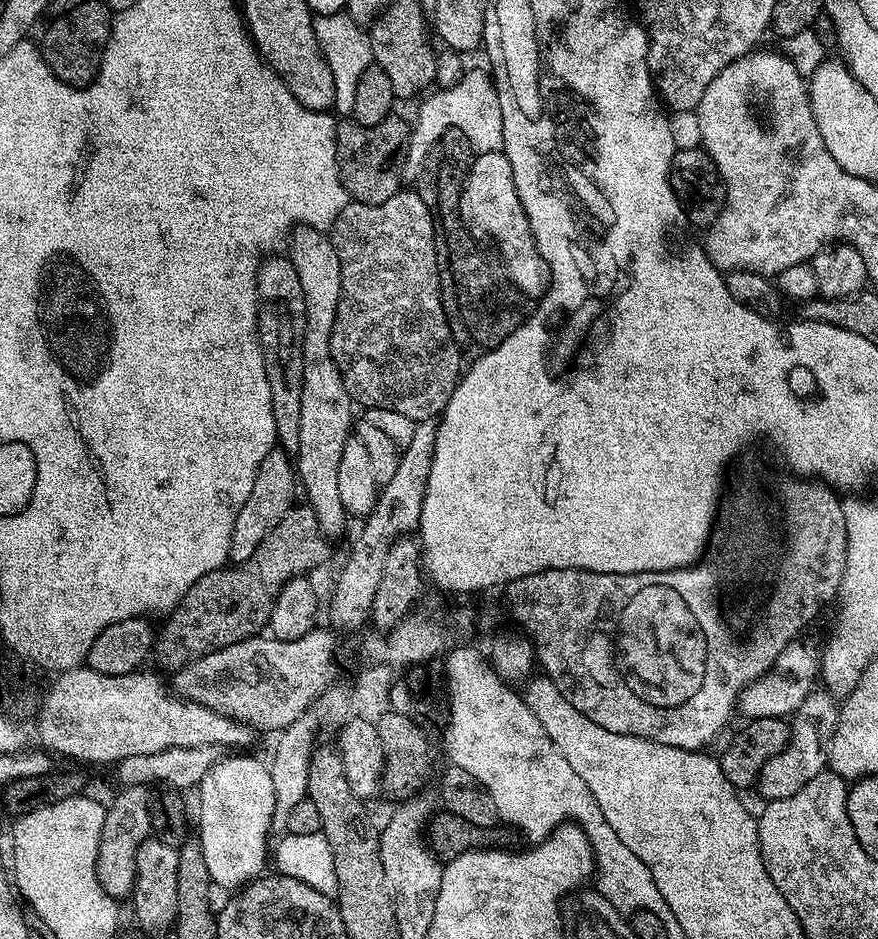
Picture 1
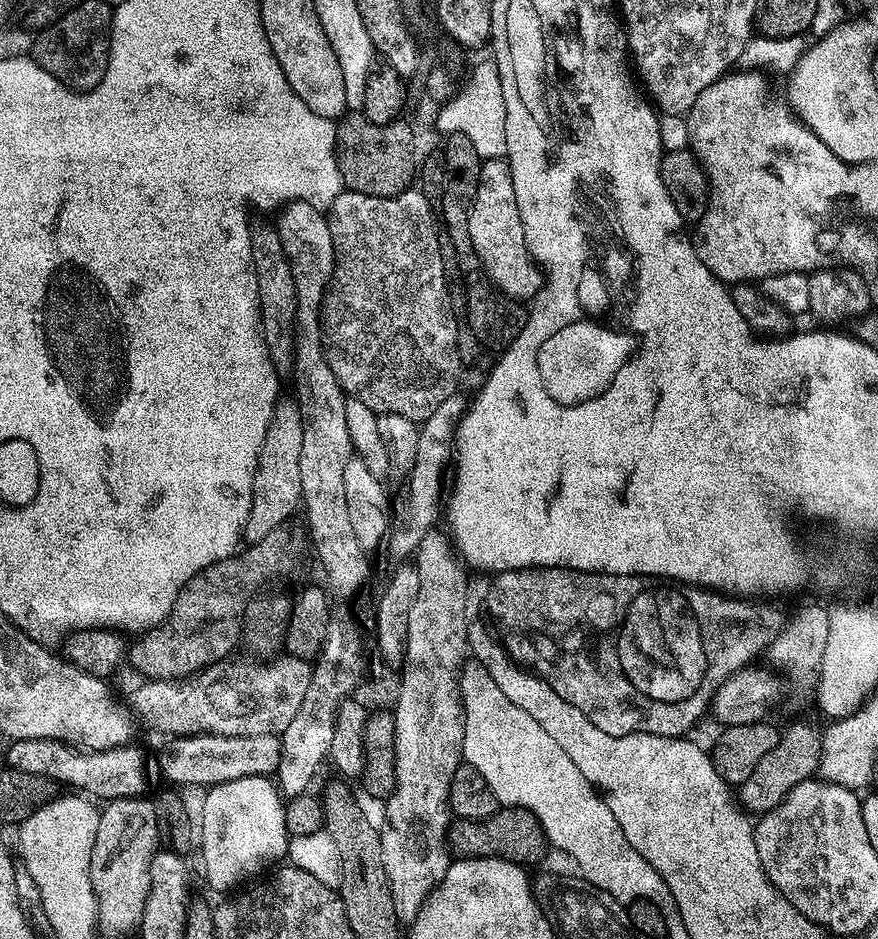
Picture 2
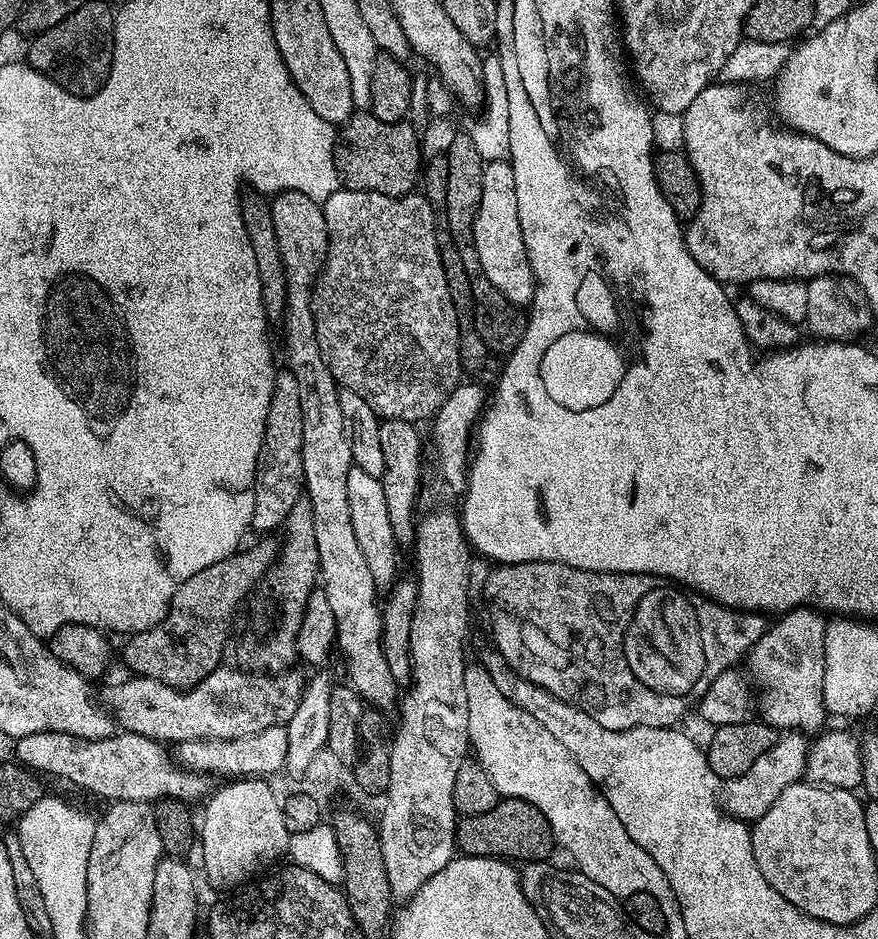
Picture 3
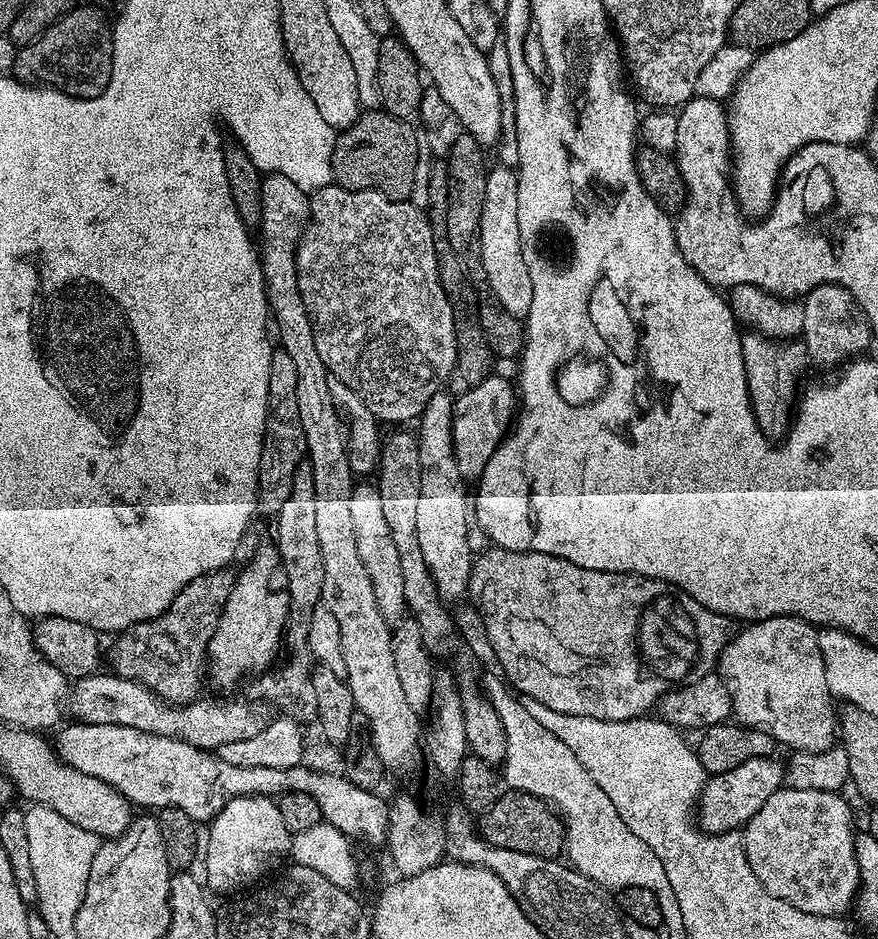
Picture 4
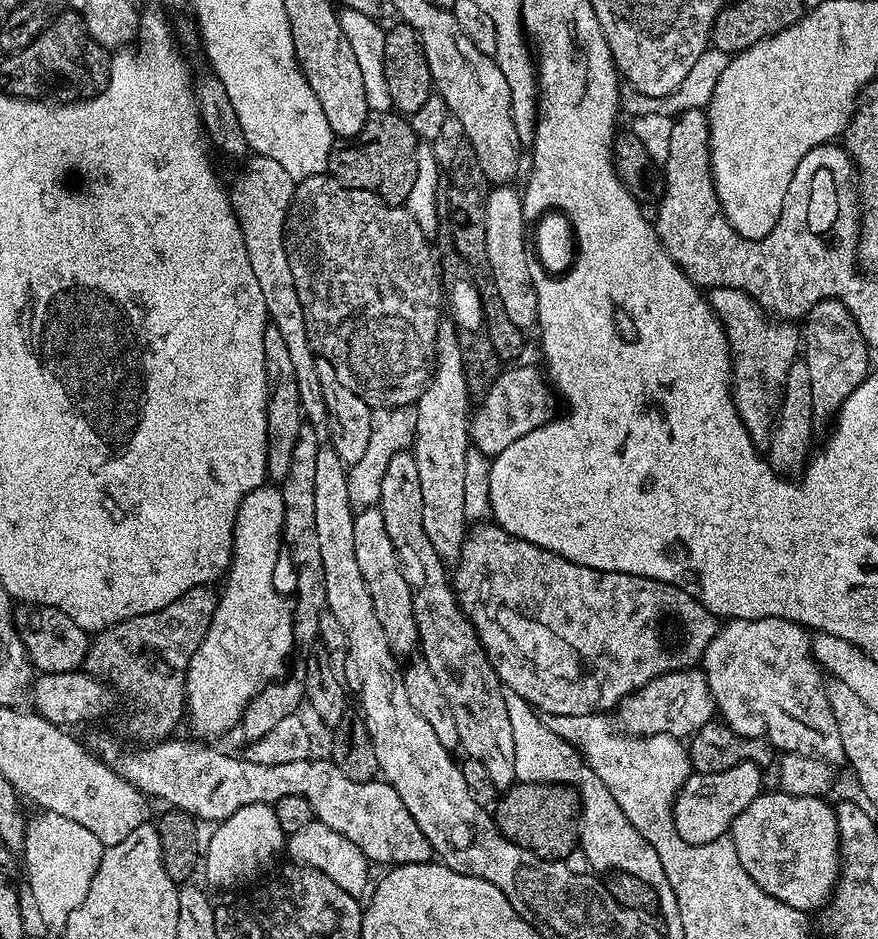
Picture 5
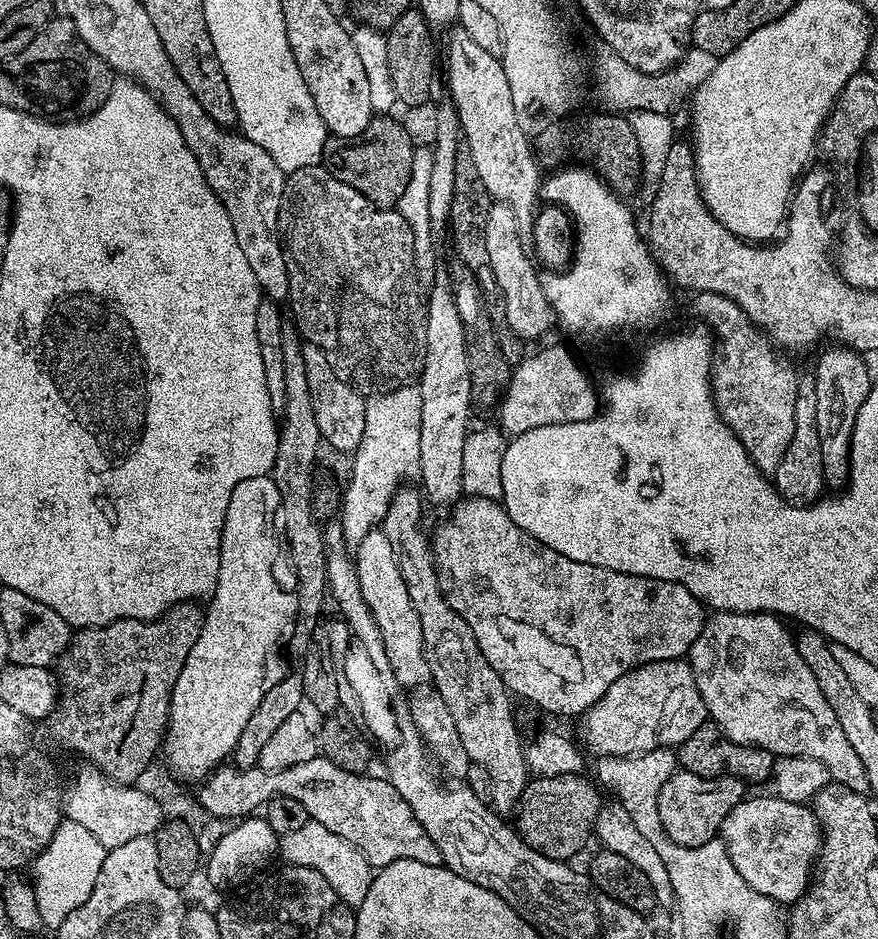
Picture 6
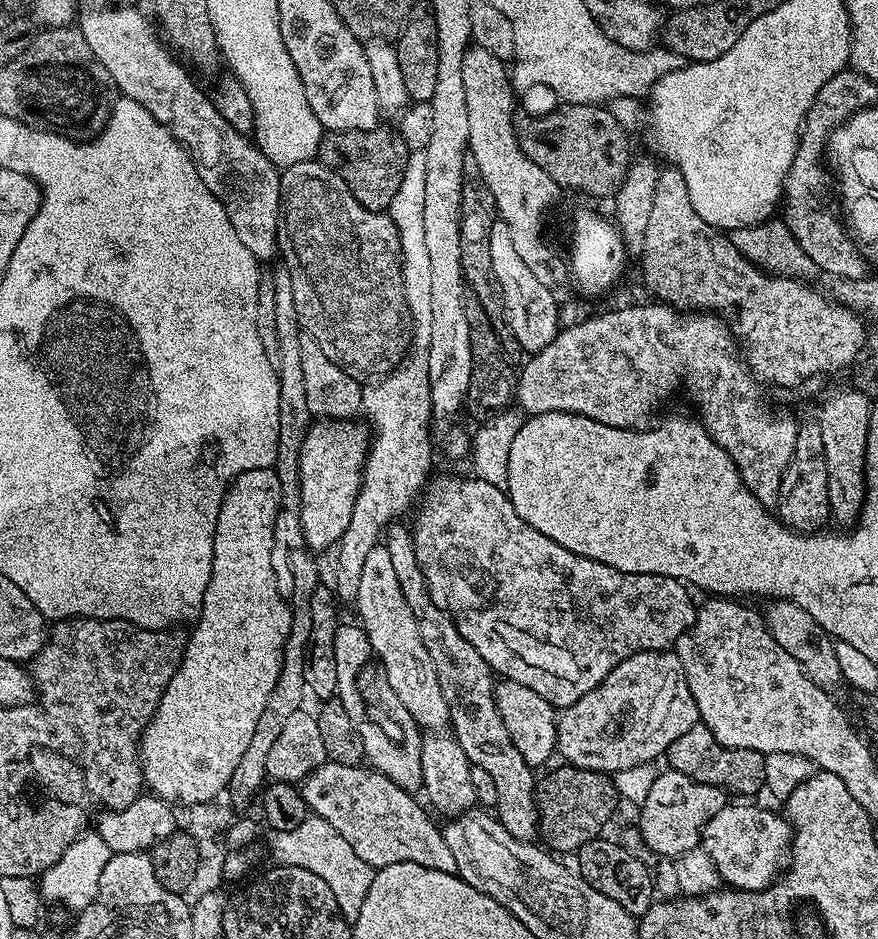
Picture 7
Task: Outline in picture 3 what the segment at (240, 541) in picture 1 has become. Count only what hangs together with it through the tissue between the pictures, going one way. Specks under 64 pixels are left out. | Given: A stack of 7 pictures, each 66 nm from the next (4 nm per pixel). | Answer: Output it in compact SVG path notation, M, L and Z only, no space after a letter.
M287 370L277 371L274 382L274 394L270 398L270 410L266 414L266 430L262 434L262 450L256 463L256 485L254 486L254 514L252 528L260 534L272 534L272 531L283 529L290 510L294 510L294 502L305 495L304 471L302 470L302 402L298 398L298 378Z

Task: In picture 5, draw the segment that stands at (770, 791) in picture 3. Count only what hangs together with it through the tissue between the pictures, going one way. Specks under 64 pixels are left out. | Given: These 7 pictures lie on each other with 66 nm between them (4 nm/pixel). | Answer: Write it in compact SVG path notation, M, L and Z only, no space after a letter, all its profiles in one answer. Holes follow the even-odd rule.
M752 762L730 766L721 772L696 772L689 776L684 787L676 793L672 817L678 834L688 844L709 844L727 837L732 820L758 798L764 784L765 773ZM764 784L764 785L763 785Z

